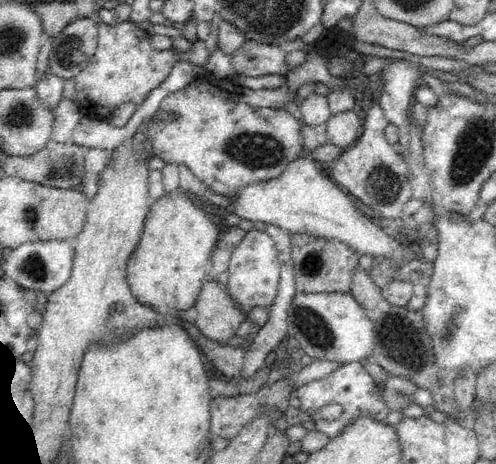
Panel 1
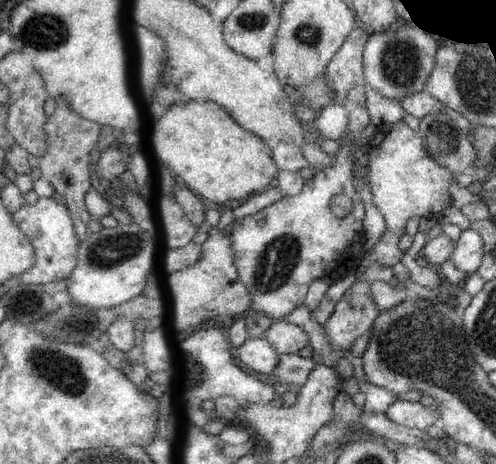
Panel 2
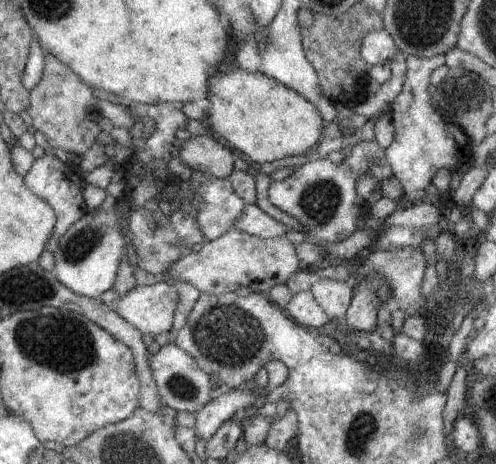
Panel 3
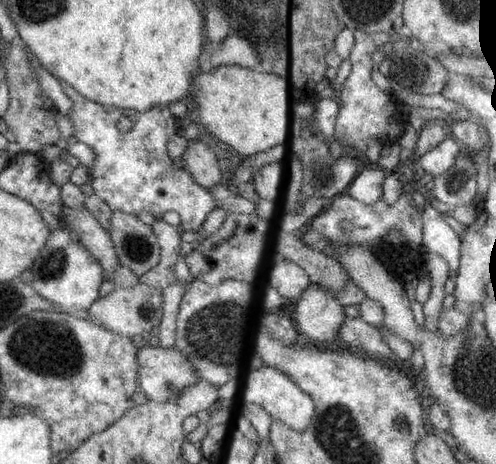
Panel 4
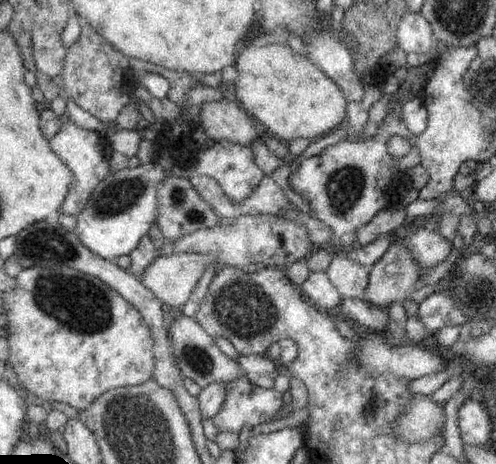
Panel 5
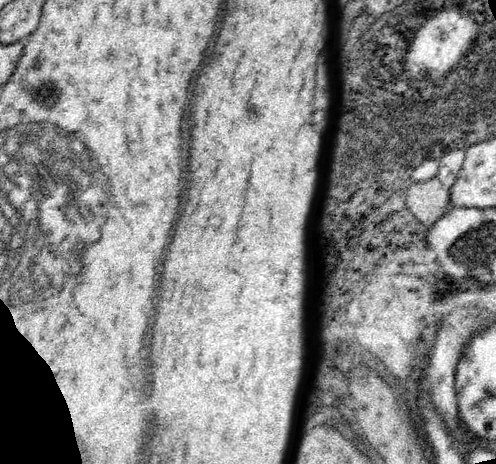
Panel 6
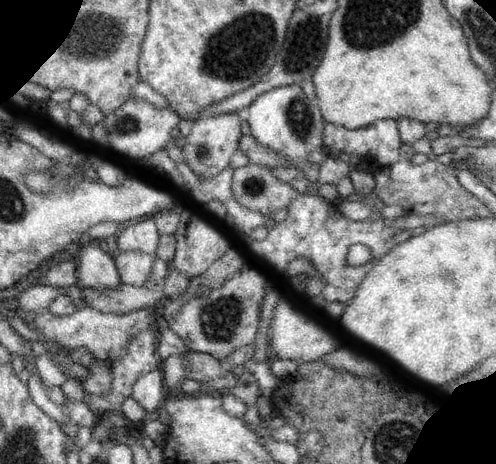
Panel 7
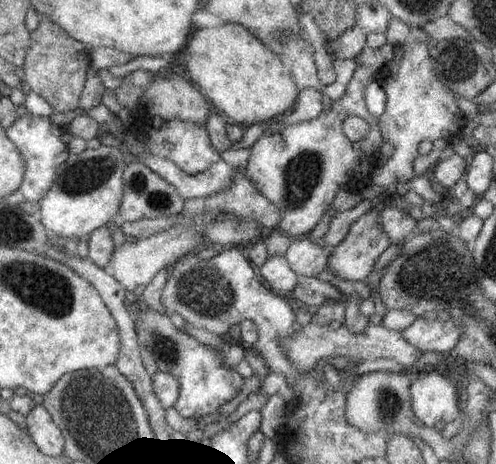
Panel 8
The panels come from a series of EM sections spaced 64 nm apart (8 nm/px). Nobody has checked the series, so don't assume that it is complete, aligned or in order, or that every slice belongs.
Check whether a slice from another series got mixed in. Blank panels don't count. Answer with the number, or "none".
6

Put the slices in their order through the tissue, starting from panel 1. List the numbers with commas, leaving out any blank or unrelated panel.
1, 2, 8, 5, 3, 7, 4

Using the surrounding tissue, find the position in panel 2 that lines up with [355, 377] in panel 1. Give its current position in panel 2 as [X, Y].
[63, 265]

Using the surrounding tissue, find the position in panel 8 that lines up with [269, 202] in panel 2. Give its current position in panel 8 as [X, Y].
[288, 123]

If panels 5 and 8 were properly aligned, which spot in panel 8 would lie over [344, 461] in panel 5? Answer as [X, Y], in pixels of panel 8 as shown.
[303, 444]

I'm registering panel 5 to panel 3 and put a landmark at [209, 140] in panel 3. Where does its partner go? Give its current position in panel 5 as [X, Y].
[236, 113]

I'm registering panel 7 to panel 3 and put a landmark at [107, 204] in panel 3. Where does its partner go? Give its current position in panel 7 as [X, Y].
[316, 178]

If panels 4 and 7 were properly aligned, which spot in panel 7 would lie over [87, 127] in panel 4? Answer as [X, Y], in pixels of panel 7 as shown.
[382, 222]

